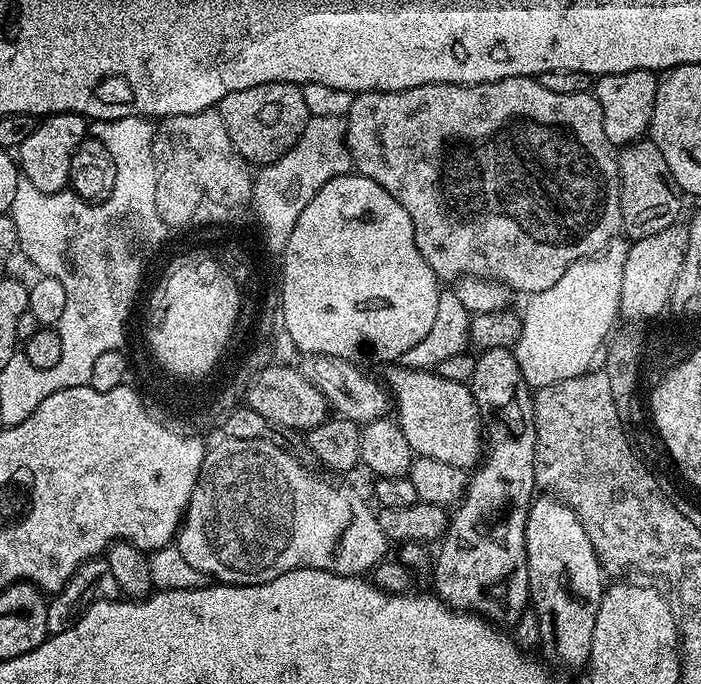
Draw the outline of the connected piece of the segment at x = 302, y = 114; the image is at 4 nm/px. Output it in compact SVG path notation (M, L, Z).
M286 82L250 86L250 90L226 94L226 98L220 100L218 110L226 122L226 134L236 141L240 151L254 160L271 160L278 156L288 144L295 142L297 132L310 119L301 85Z

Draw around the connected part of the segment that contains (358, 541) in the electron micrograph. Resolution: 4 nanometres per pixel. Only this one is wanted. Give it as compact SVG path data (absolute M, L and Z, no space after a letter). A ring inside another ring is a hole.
M224 438L221 441L205 451L188 509L184 511L174 541L182 558L205 578L222 584L261 584L295 568L317 568L323 572L337 572L339 576L360 576L371 573L387 557L384 555L390 542L386 534L382 534L382 526L378 526L377 513L371 512L358 497L315 476L287 448L279 448L265 440Z

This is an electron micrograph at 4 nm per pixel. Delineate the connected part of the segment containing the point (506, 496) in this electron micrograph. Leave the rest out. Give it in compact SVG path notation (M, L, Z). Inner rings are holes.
M511 348L483 349L476 356L470 387L477 406L487 417L483 425L483 443L486 447L478 467L468 477L468 489L464 492L462 503L451 513L448 531L439 541L440 553L434 556L434 567L431 569L432 580L436 583L434 592L443 604L455 611L471 612L497 625L512 626L530 604L526 570L526 518L528 507L538 492L536 426L528 417L534 396L524 383L516 353Z

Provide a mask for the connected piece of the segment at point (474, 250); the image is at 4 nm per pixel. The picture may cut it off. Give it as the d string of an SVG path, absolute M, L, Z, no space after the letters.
M511 76L489 84L427 84L397 92L361 92L352 97L346 123L348 149L355 171L378 182L378 186L389 192L402 206L402 210L410 214L418 250L422 258L426 258L430 270L434 270L441 281L456 282L461 278L477 276L491 278L512 290L521 288L524 294L541 292L554 286L554 282L558 282L558 278L562 278L562 274L566 274L566 270L574 262L604 251L621 231L618 148L610 142L610 138L606 138L606 130L602 126L602 106L598 106L591 91L582 94L554 94L554 90L546 90L539 79Z

